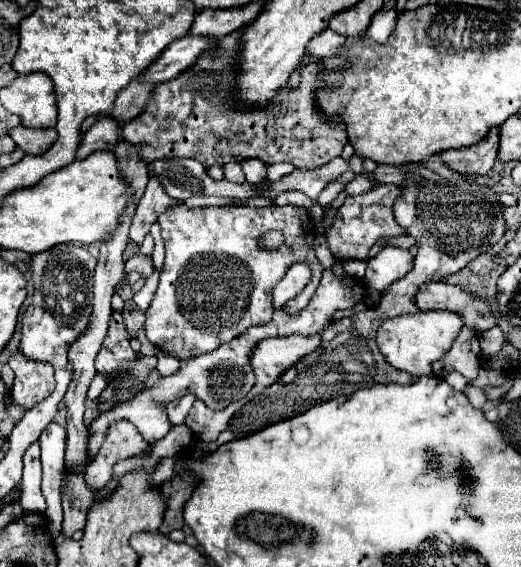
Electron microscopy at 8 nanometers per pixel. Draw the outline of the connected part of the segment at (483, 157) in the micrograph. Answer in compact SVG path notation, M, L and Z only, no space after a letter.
M492 129L492 133L488 133L488 137L480 141L480 145L464 149L448 149L438 153L438 157L442 159L444 165L448 165L452 171L460 175L480 177L492 169L496 153L498 153L498 129Z

